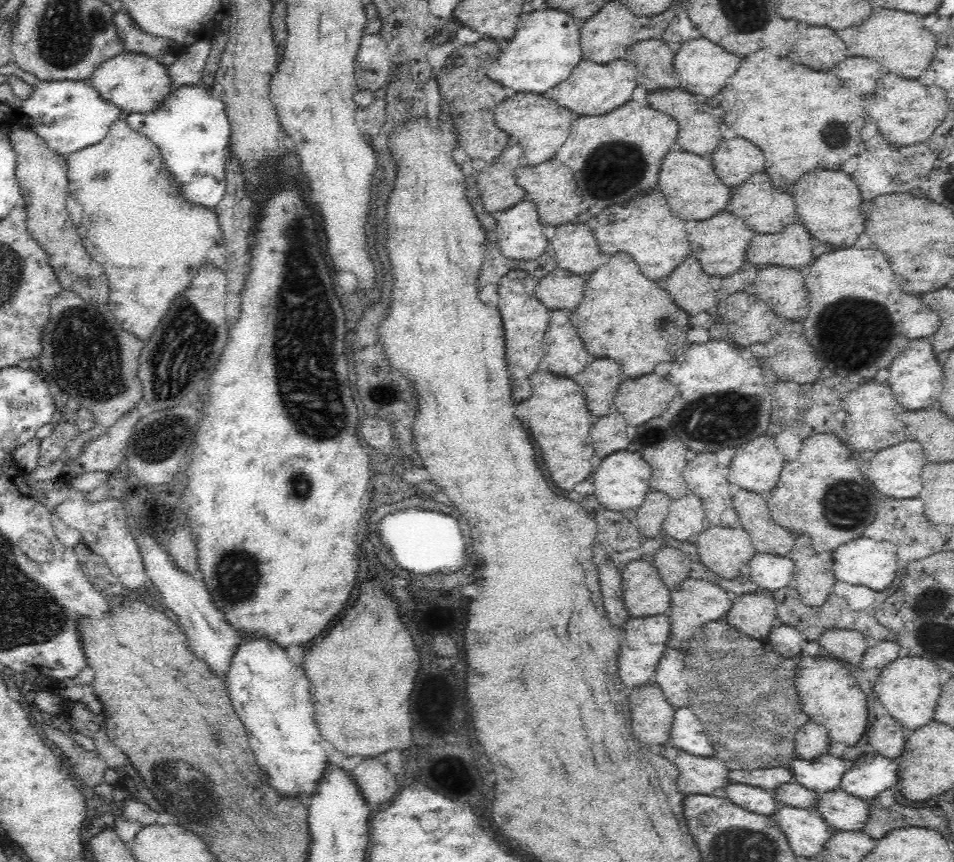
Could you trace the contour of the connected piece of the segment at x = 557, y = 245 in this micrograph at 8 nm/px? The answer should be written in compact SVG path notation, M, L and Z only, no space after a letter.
M570 222L555 229L548 252L561 269L587 277L609 261L610 256L598 248L593 231L586 223Z

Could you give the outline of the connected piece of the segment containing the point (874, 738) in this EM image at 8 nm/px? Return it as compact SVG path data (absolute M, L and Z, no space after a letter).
M891 715L877 718L867 730L869 743L883 757L889 759L898 758L906 744L906 736L902 728L902 724L894 720Z

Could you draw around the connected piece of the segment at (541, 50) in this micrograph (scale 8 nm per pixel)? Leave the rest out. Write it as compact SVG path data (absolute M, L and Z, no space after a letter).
M538 10L532 14L522 14L514 38L500 52L498 60L490 64L487 75L490 80L500 82L506 88L543 95L556 84L564 82L583 59L578 40L580 40L580 30L574 24L574 20L564 12Z

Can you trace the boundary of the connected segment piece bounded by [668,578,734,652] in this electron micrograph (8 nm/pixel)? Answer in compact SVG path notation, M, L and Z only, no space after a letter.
M686 579L673 591L670 591L672 610L668 615L671 620L671 633L668 644L682 652L689 648L688 642L692 640L696 629L704 628L706 622L726 620L730 607L734 603L733 597L721 586L706 582L705 580Z

